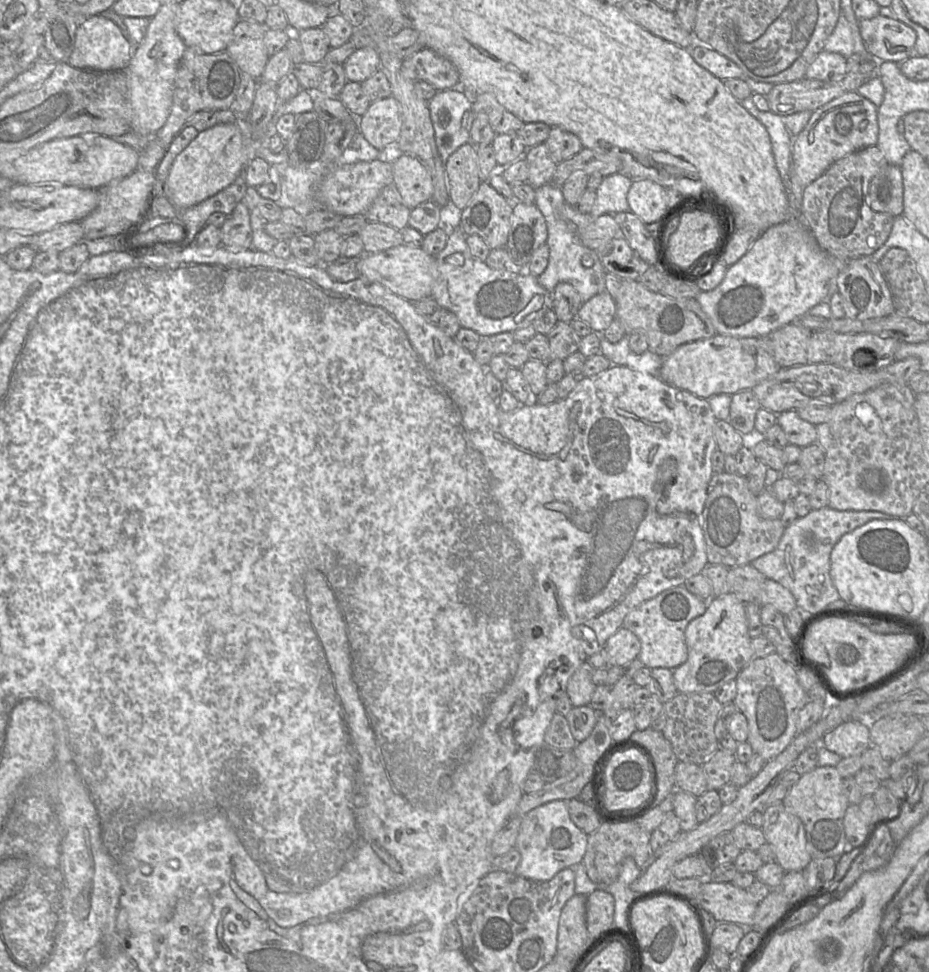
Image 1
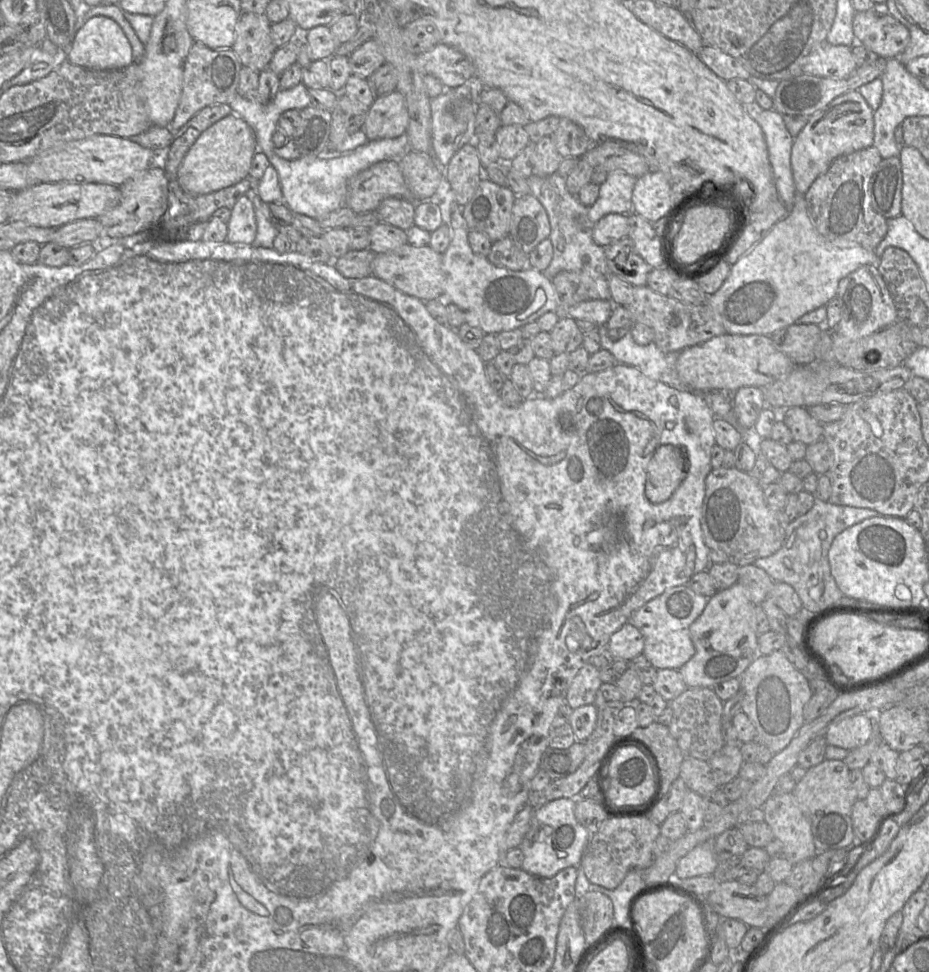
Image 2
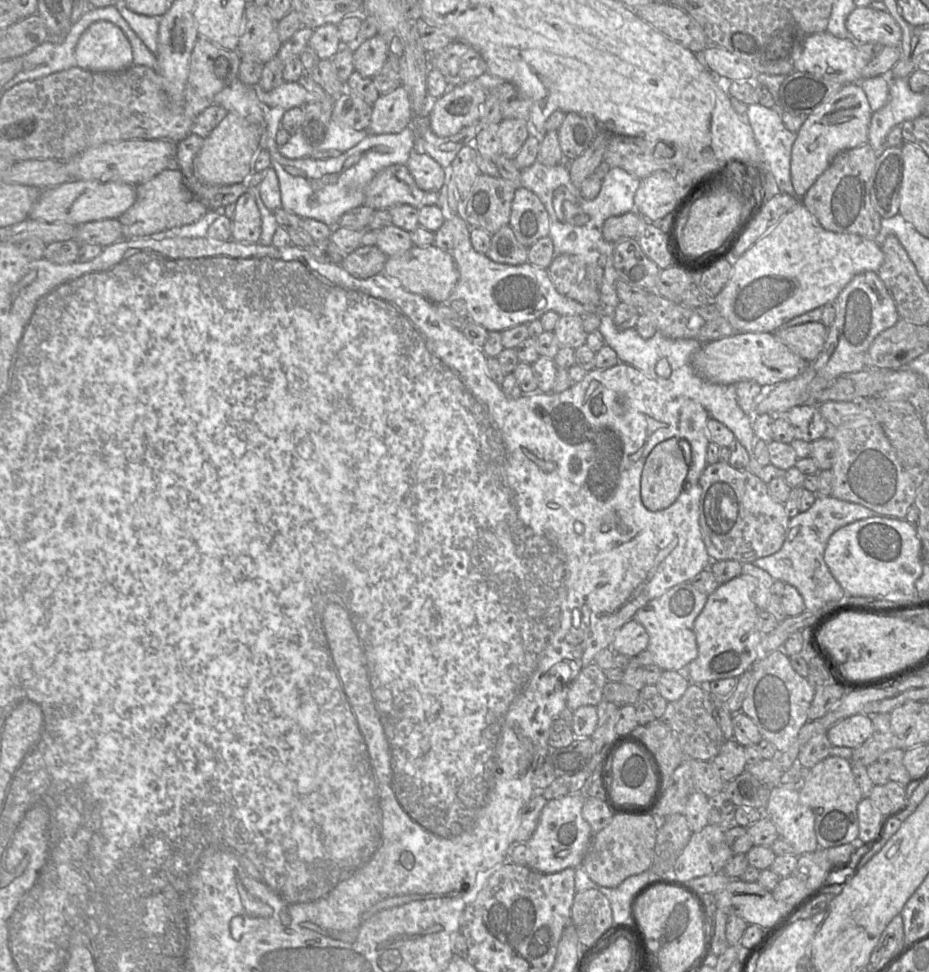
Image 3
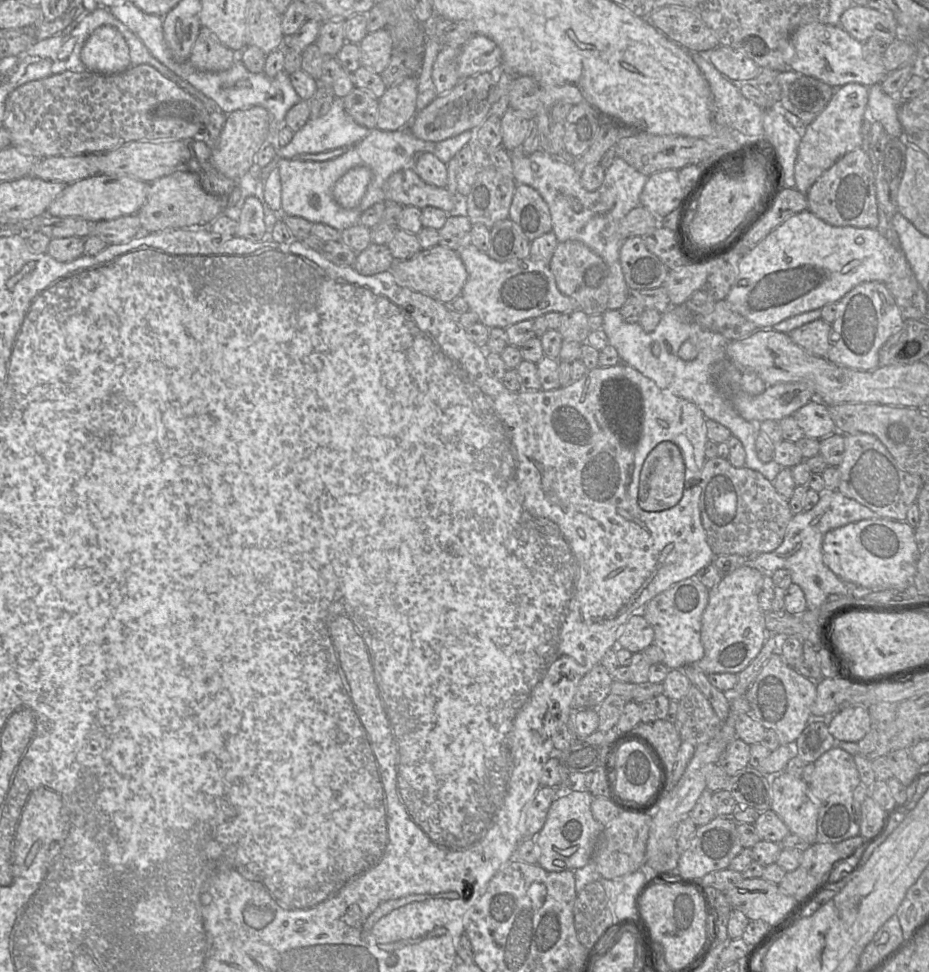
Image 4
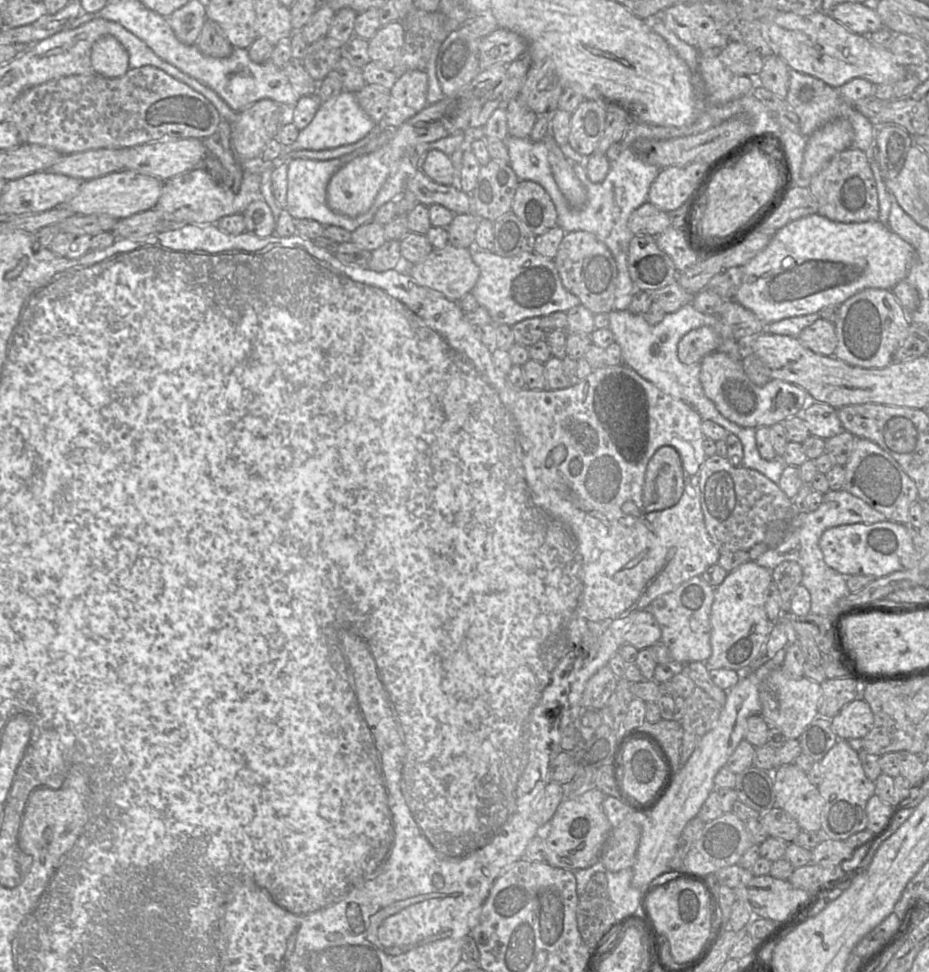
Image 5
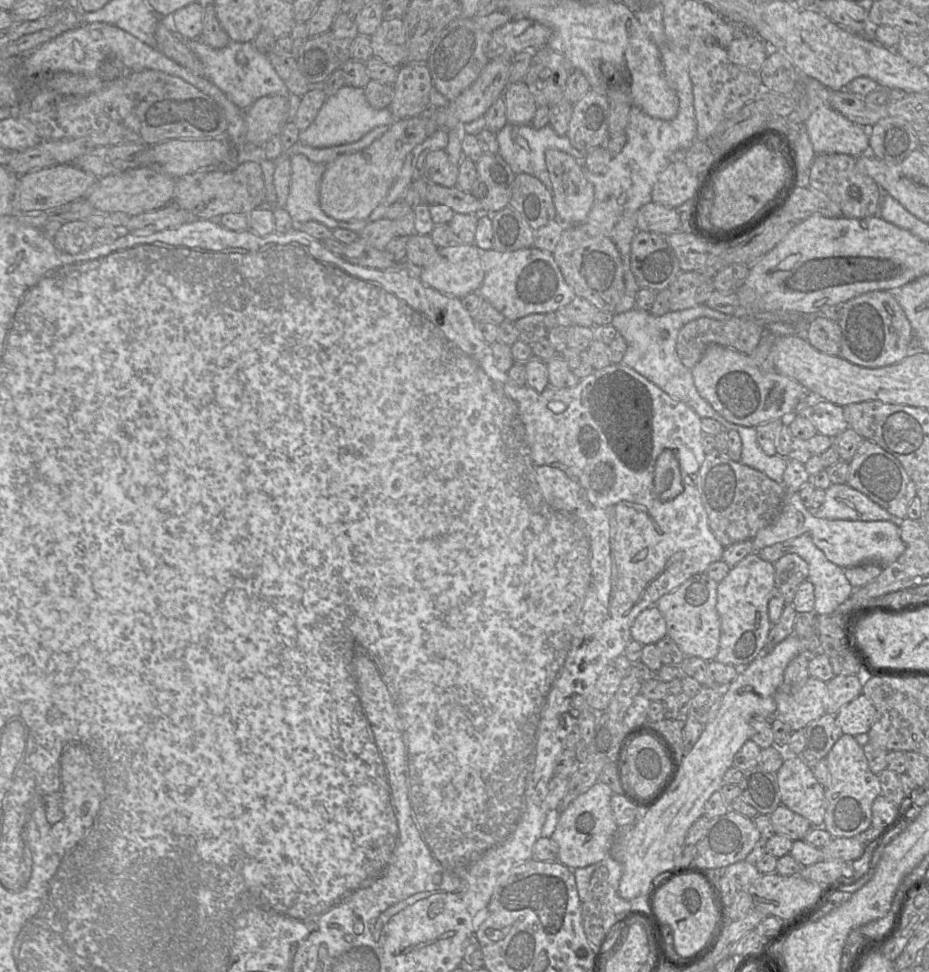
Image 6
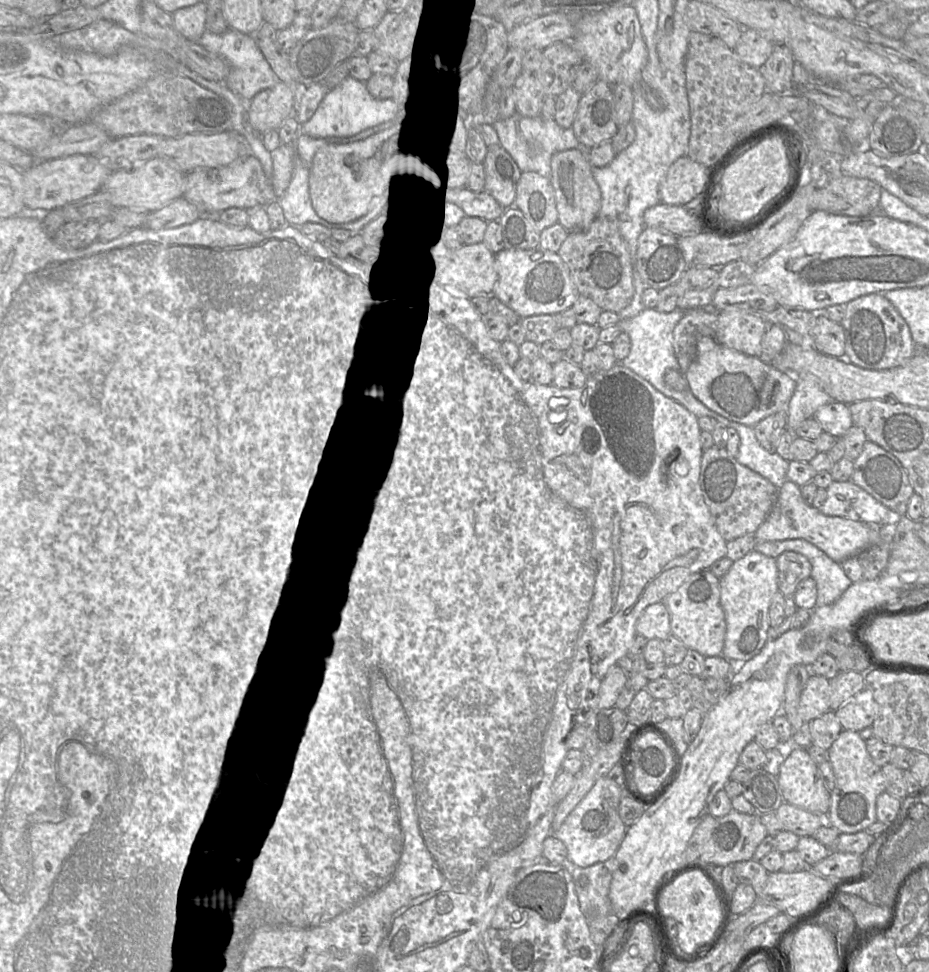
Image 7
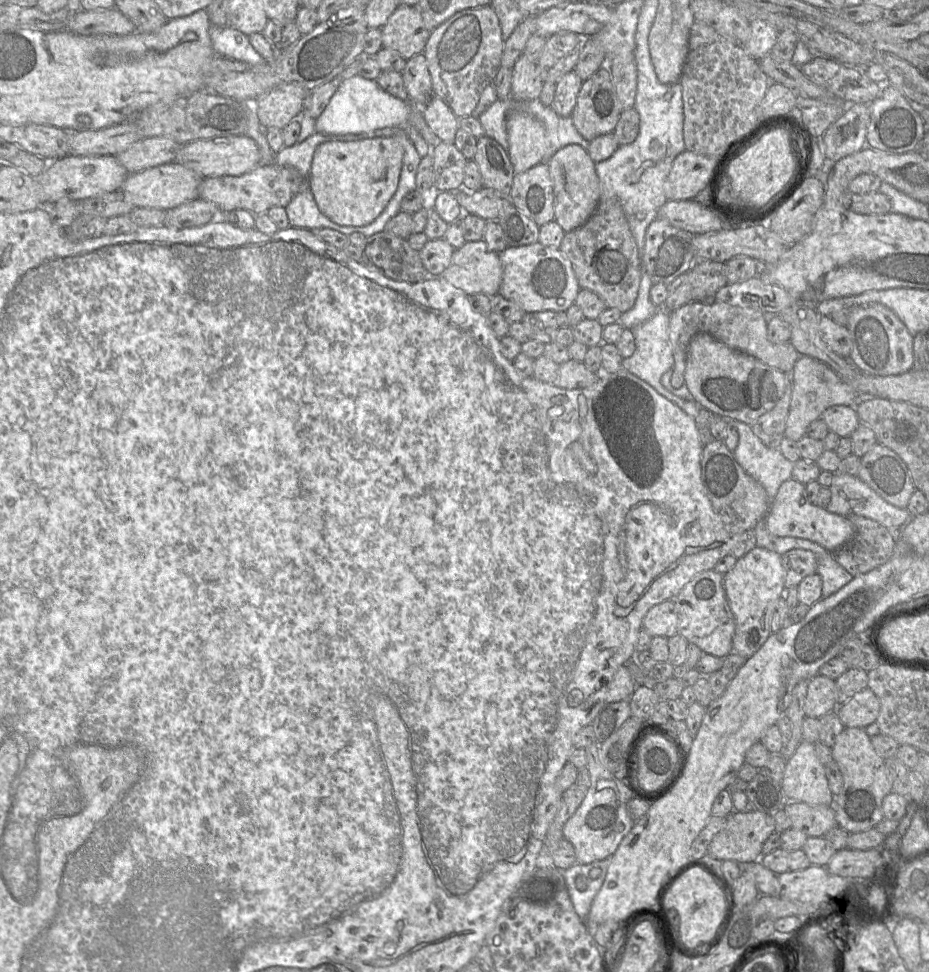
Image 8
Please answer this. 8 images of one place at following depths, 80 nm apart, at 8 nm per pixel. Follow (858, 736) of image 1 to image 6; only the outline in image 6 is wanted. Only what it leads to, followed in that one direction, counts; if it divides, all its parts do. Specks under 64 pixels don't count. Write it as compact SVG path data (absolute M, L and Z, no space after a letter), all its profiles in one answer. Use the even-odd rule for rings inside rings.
M860 694L843 706L835 714L835 719L843 734L868 733L876 720L876 709L868 697Z

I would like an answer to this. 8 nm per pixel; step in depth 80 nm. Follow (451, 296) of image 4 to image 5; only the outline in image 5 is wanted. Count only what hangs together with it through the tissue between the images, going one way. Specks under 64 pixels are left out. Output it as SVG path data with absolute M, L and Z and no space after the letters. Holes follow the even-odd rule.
M449 244L441 249L433 248L422 261L408 266L406 272L418 285L438 291L455 302L471 293L480 274L472 259L471 248L456 248Z

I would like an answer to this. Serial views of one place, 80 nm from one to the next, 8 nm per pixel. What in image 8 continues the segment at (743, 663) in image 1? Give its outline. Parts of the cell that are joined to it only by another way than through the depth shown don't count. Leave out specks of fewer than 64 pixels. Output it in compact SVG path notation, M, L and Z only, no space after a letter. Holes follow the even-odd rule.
M756 546L737 560L734 567L724 575L723 584L735 619L732 653L750 658L770 636L772 611L785 592L782 555Z

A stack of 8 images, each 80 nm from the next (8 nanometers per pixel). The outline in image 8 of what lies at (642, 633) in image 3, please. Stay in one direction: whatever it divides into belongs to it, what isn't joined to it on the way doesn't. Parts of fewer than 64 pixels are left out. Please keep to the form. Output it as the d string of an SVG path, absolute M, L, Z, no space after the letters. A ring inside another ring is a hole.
M673 599L651 607L644 616L642 628L651 636L672 637L678 633L678 615Z

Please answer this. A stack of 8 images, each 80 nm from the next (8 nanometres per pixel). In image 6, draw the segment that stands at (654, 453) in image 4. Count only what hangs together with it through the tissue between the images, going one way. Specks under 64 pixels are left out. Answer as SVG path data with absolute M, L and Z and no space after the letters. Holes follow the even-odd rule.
M665 449L658 456L653 480L653 492L661 501L675 499L683 491L679 461L673 450Z

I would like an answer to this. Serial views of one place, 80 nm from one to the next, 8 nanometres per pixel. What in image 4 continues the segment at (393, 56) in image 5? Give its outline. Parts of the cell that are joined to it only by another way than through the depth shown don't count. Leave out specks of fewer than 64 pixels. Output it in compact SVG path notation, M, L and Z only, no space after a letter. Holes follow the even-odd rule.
M386 28L368 33L358 45L362 66L377 74L386 69L393 52L392 38Z

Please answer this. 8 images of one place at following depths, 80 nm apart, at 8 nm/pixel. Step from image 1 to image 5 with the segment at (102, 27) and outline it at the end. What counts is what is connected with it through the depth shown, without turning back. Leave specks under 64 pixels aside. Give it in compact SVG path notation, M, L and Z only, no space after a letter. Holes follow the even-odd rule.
M105 35L94 43L91 64L95 73L106 78L121 77L130 69L127 50L112 35Z

